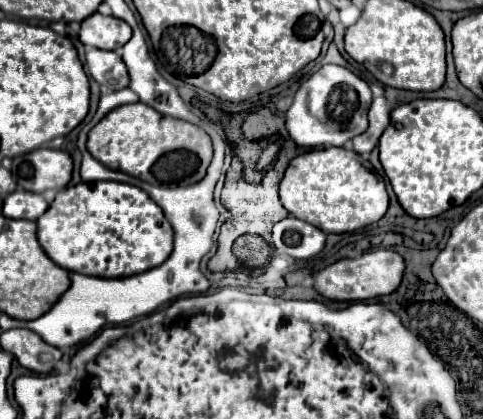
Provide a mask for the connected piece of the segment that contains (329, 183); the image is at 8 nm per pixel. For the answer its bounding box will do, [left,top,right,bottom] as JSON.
[279,147,389,233]

